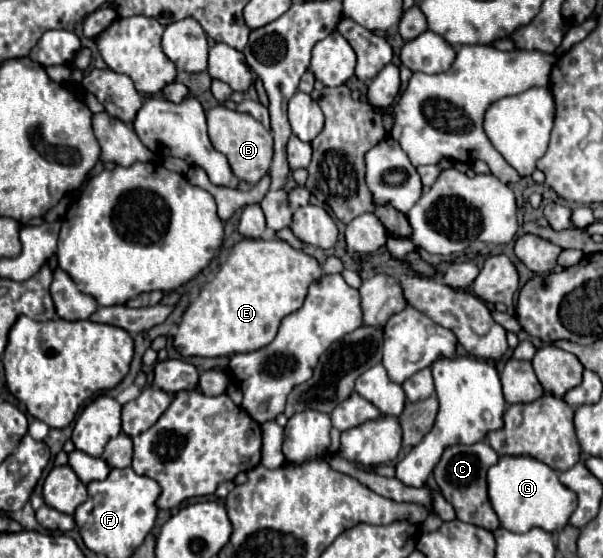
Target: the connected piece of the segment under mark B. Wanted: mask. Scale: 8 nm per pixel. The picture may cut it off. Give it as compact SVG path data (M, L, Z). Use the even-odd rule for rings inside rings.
M216 106L206 112L208 118L208 134L212 140L212 146L222 152L228 158L228 164L238 180L244 180L248 184L258 184L270 170L272 154L274 154L274 140L272 132L266 130L258 120L254 120L250 114L242 114L236 110L228 110L226 106Z

